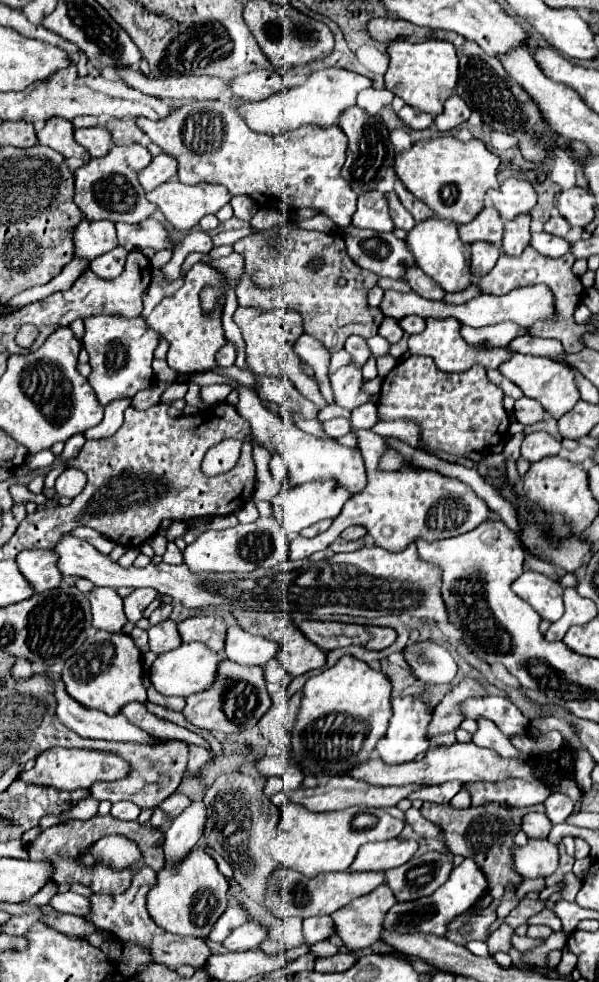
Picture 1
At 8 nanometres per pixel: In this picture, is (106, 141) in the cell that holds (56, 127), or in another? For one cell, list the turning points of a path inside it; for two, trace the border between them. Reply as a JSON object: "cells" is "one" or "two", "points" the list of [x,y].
{"cells":"two","points":[[75,128],[73,133],[74,140],[81,147],[84,147],[87,150],[88,156]]}

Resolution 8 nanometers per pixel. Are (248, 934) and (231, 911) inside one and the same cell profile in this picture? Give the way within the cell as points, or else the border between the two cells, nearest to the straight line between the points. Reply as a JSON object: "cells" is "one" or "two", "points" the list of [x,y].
{"cells":"two","points":[[222,943],[224,940],[226,940],[228,936],[230,936],[230,934],[236,928],[239,928],[240,926],[246,924],[246,922],[249,922]]}

